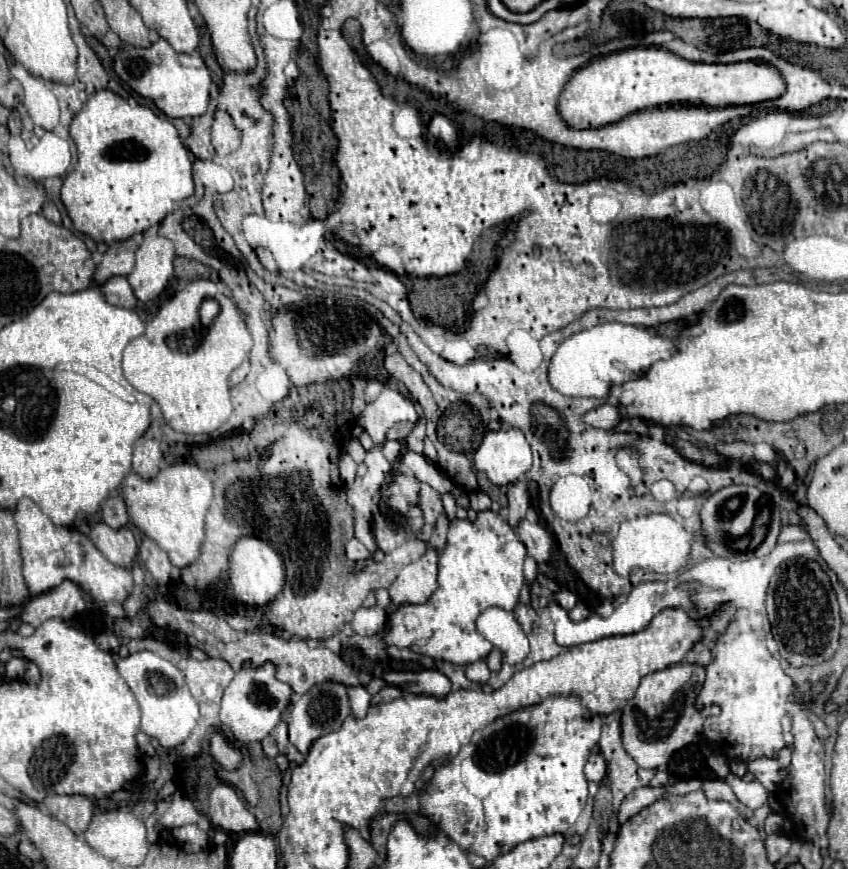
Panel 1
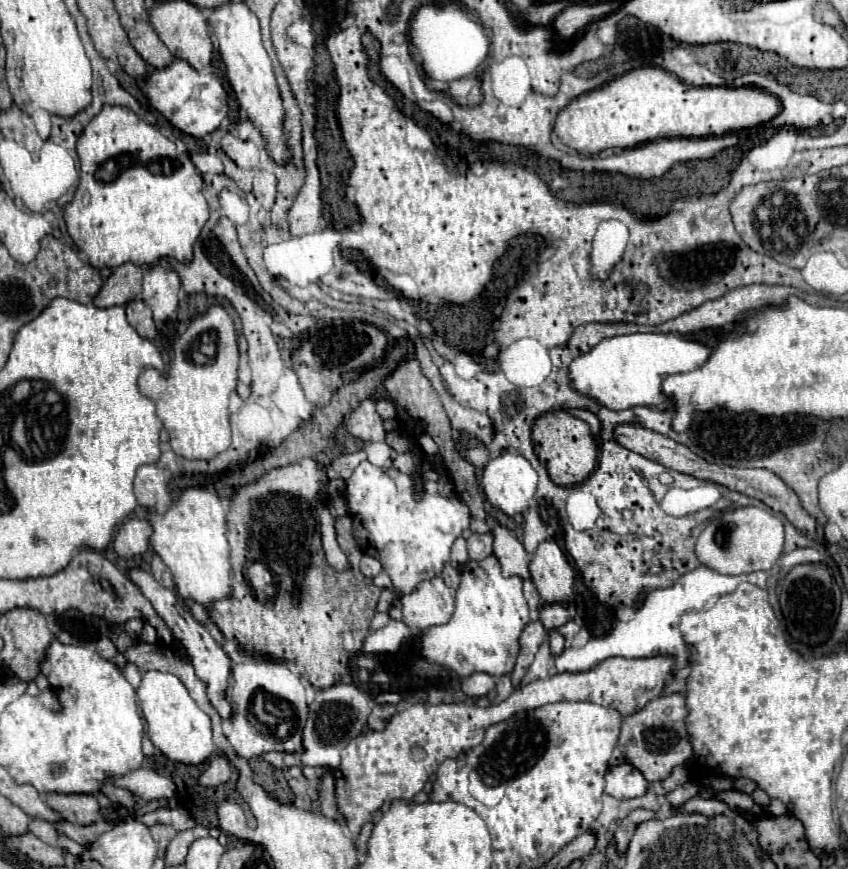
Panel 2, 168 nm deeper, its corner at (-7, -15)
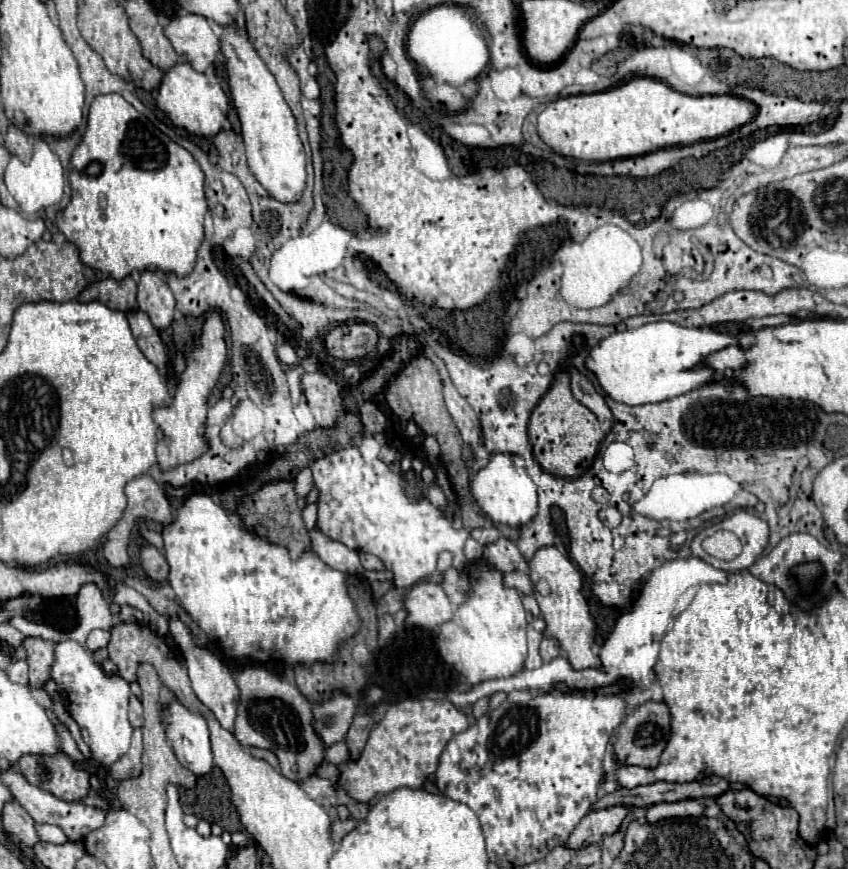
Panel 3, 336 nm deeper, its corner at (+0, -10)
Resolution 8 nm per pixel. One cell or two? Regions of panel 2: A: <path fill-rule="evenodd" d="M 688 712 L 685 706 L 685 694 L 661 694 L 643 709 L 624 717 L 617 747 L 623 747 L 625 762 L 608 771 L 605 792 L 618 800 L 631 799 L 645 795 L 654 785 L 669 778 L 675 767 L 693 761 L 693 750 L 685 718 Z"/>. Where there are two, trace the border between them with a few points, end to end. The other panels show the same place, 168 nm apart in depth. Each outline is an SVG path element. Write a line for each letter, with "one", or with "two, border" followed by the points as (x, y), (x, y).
A: two, border (625, 761), (632, 764), (649, 781), (655, 784)

